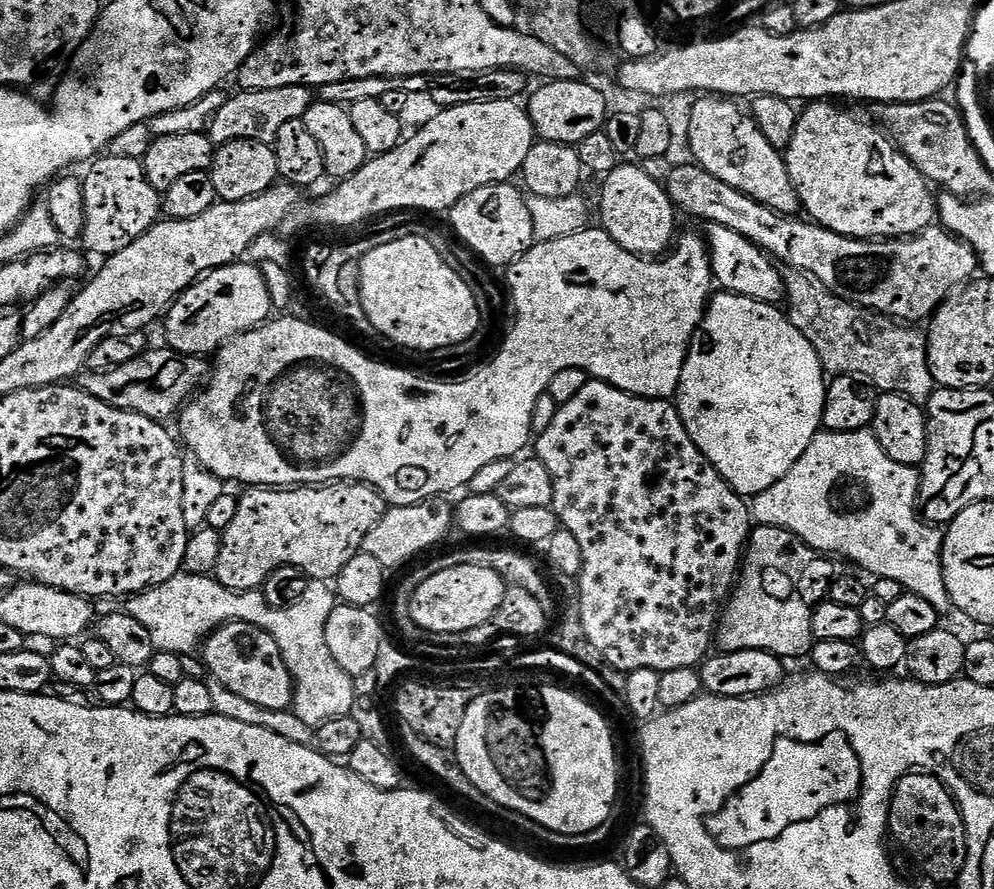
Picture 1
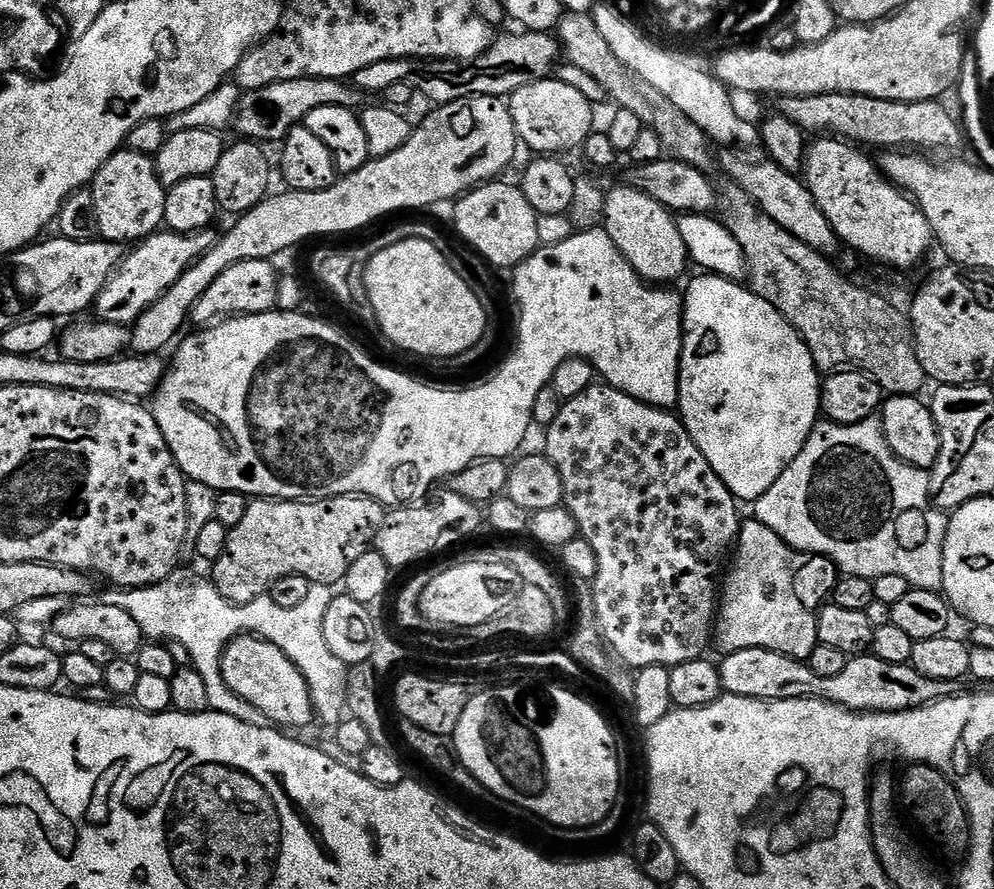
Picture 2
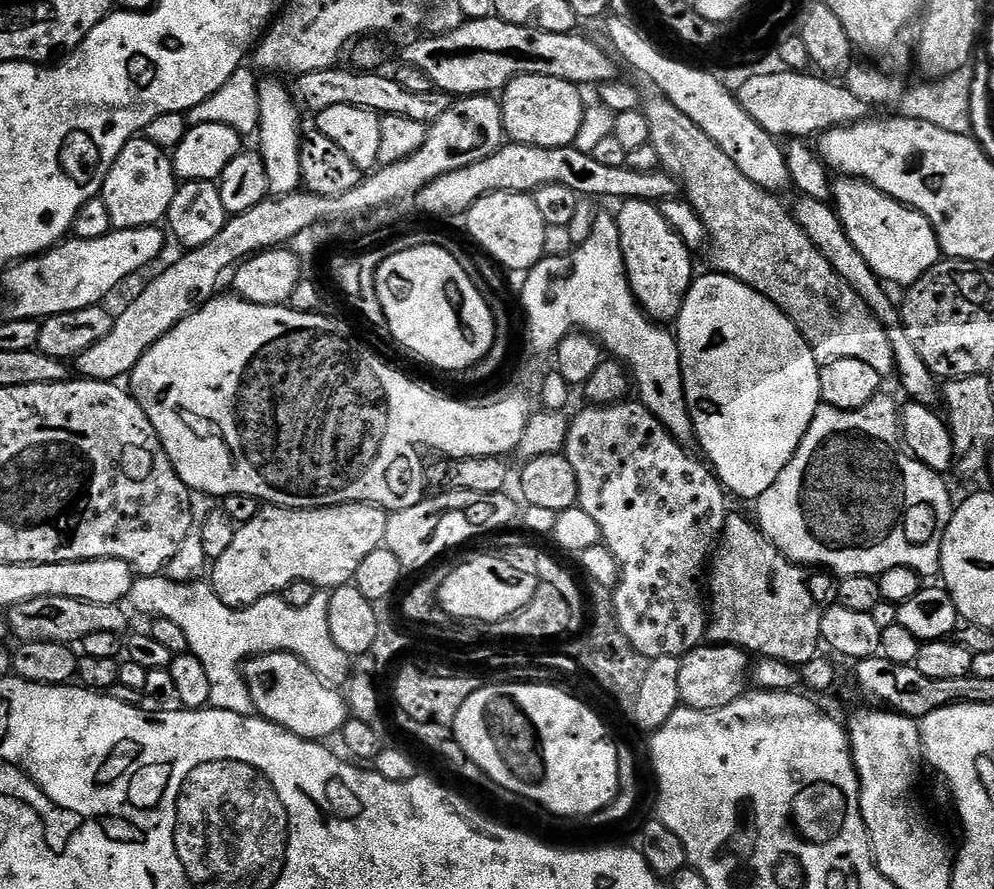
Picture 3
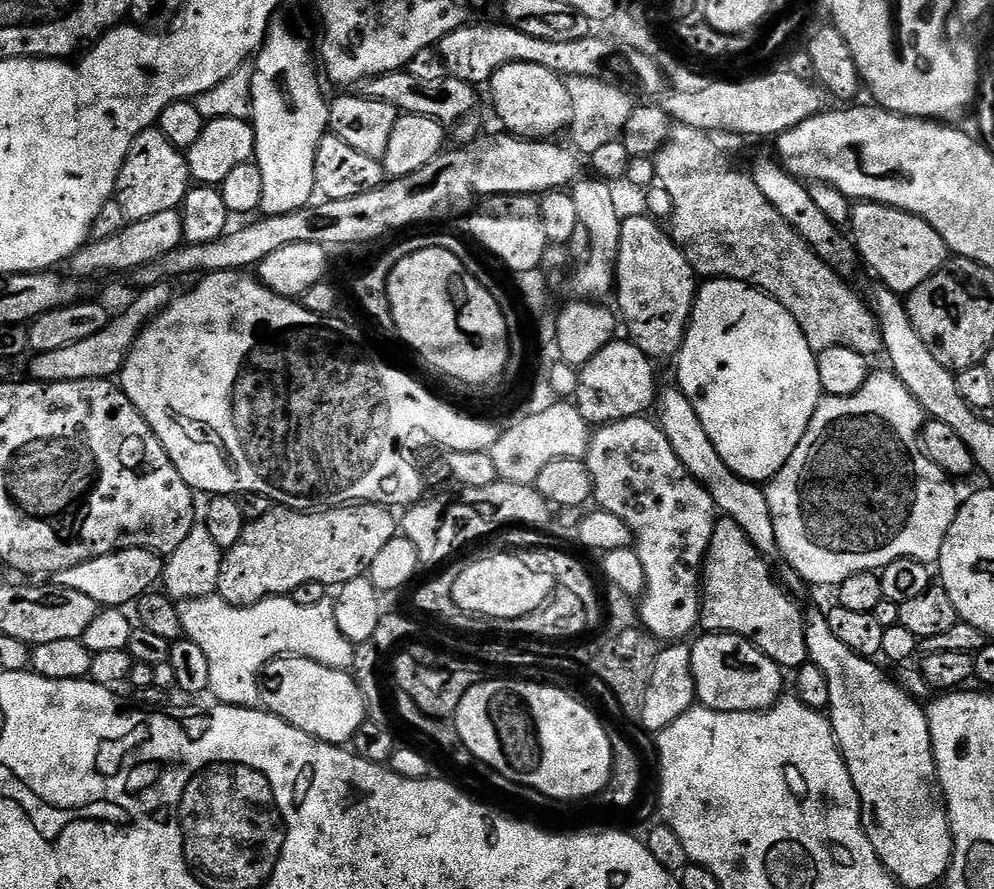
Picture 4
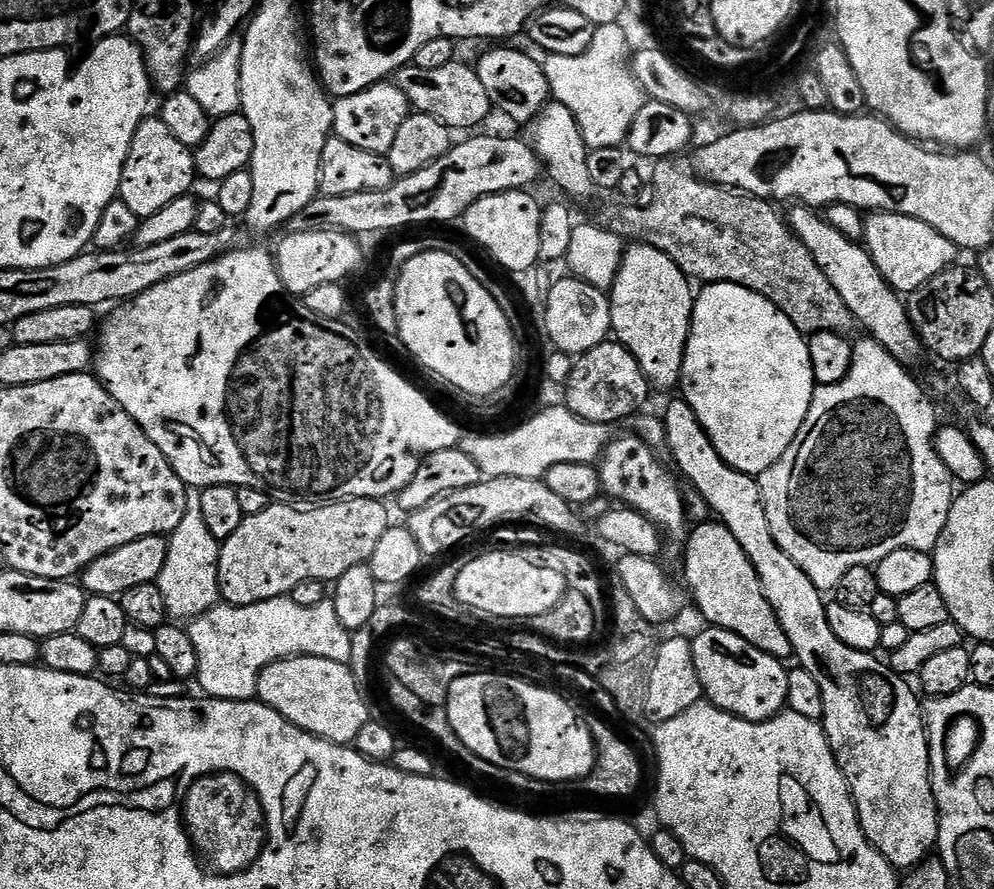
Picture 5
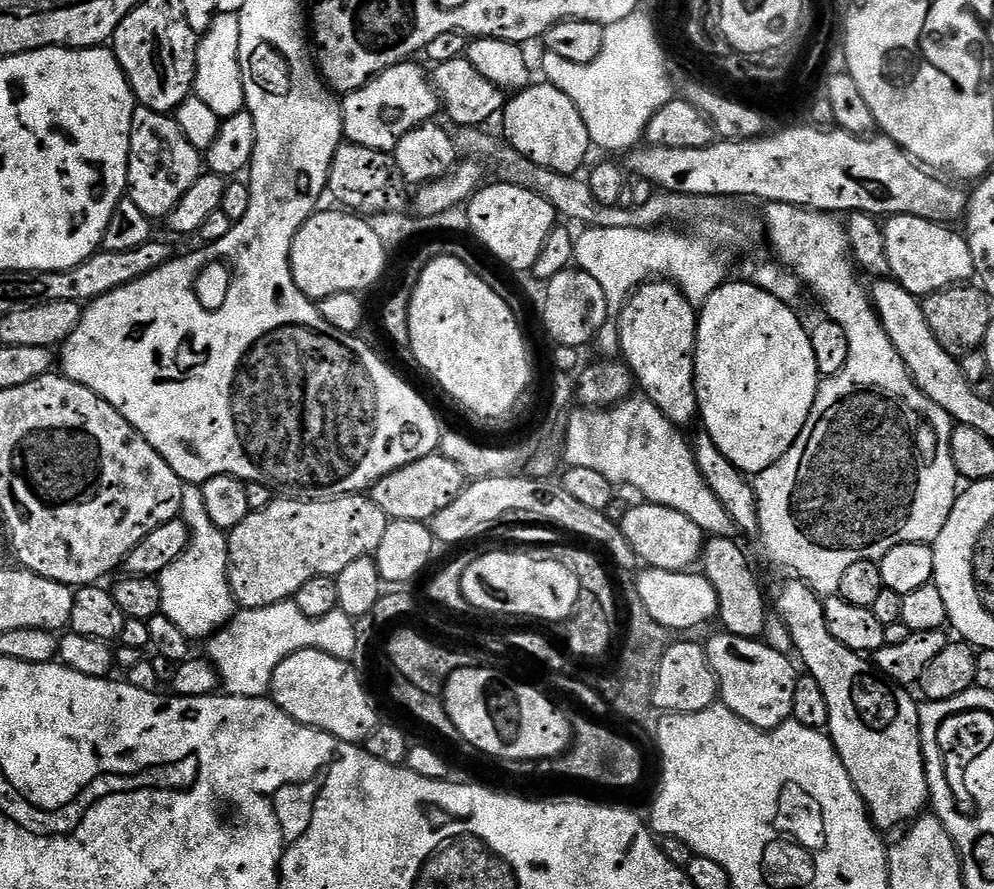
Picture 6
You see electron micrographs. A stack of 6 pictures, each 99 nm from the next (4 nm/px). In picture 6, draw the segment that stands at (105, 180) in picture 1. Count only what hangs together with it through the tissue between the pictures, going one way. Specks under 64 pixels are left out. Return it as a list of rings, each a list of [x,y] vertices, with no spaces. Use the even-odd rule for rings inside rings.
[[[137,107],[132,119],[130,150],[128,151],[127,199],[153,218],[167,217],[178,202],[194,186],[202,174],[202,154],[190,142],[171,115],[152,112],[149,108]]]

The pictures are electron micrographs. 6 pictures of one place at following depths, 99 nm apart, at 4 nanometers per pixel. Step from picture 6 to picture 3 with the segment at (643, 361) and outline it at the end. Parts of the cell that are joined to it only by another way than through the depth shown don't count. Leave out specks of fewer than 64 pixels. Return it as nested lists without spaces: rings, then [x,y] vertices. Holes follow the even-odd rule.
[[[625,200],[619,205],[619,208],[620,212],[615,213],[616,225],[620,235],[626,274],[634,298],[640,303],[644,313],[652,317],[653,320],[657,322],[675,321],[682,310],[688,288],[694,279],[694,271],[692,272],[693,253],[684,245],[682,238],[678,238],[678,234],[674,234],[674,230],[670,230],[670,222],[666,222],[666,218],[657,205],[645,200]]]

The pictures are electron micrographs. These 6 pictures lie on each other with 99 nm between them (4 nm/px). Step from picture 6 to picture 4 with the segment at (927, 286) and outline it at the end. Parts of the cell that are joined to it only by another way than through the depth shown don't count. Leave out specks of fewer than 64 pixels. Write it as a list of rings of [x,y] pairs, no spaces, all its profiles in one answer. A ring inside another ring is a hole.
[[[857,203],[852,210],[851,228],[851,239],[862,264],[864,260],[865,266],[876,275],[873,277],[897,294],[907,294],[922,286],[922,282],[936,273],[950,256],[944,239],[934,226],[901,208]]]

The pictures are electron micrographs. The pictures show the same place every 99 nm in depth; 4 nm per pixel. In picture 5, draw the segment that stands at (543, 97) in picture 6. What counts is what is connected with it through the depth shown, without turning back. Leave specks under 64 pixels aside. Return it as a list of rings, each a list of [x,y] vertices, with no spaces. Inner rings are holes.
[[[555,102],[545,104],[539,116],[532,121],[530,131],[530,143],[543,171],[569,196],[569,201],[588,200],[592,195],[597,195],[594,178],[590,178],[590,165],[586,163],[590,145],[582,138],[582,129],[578,126],[574,114],[566,110],[566,106]]]

